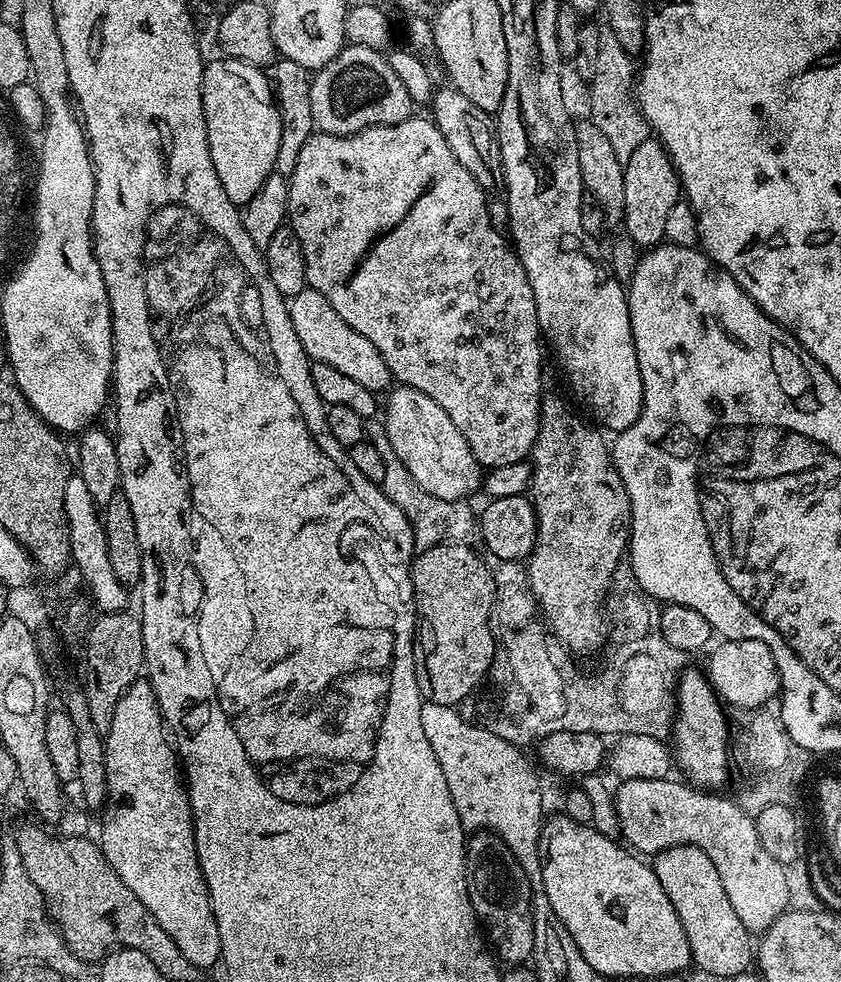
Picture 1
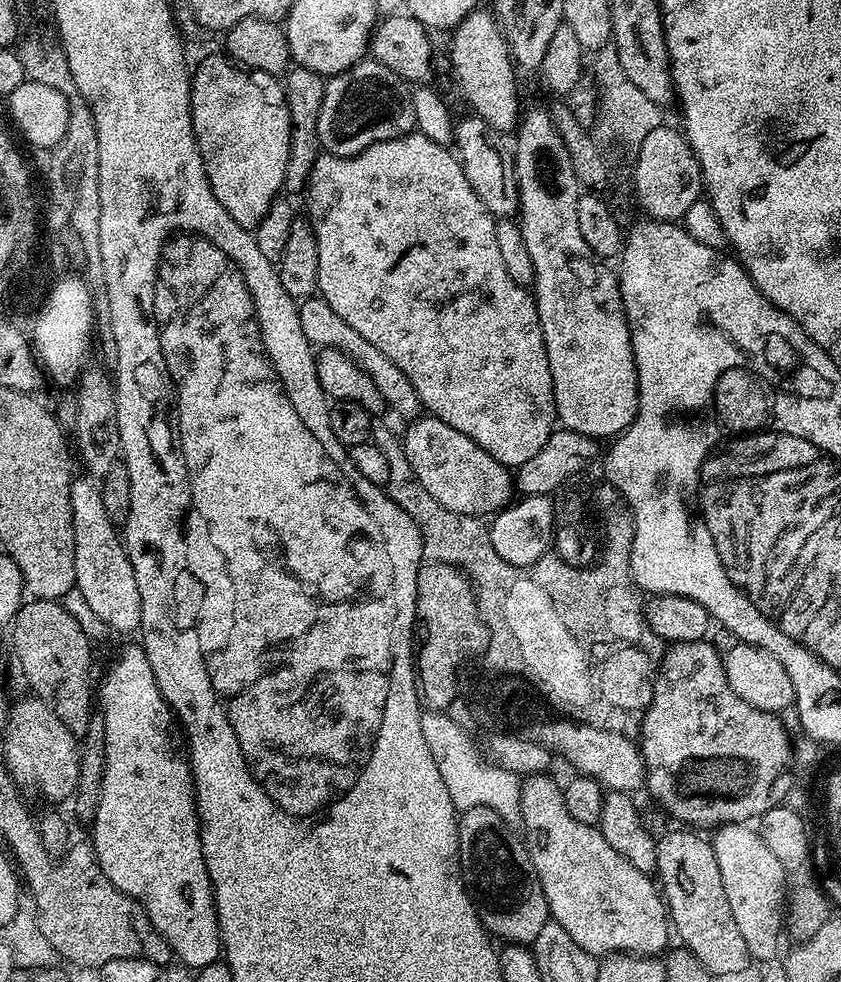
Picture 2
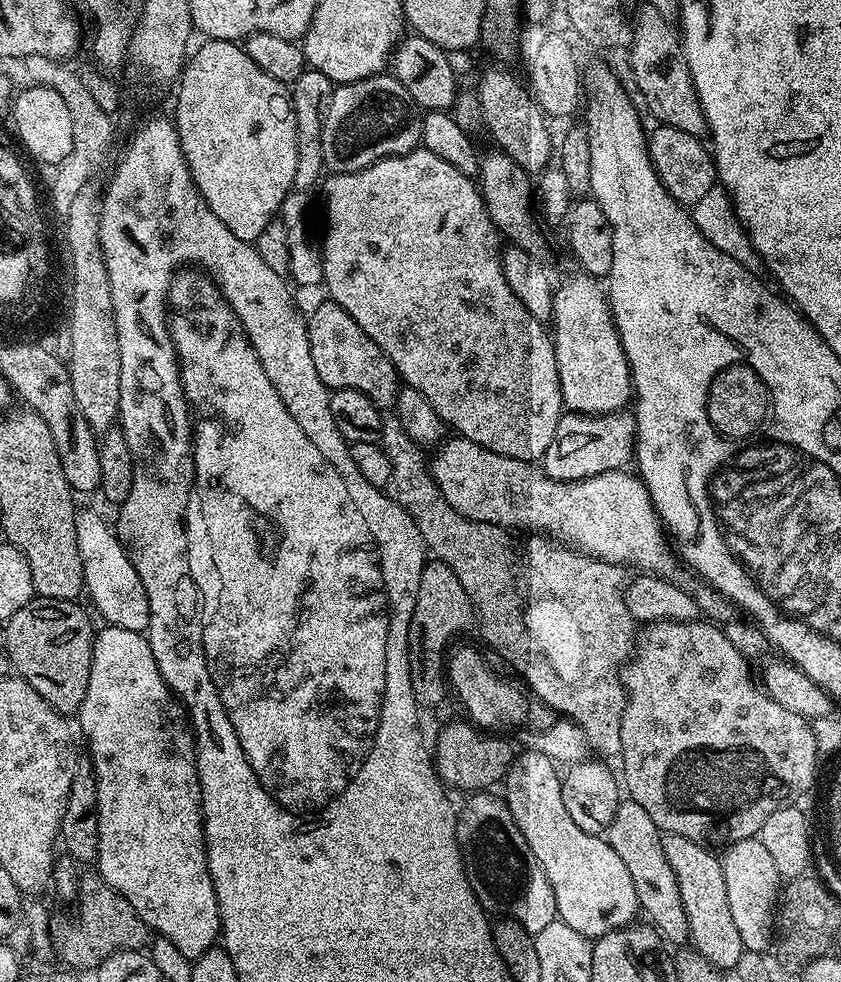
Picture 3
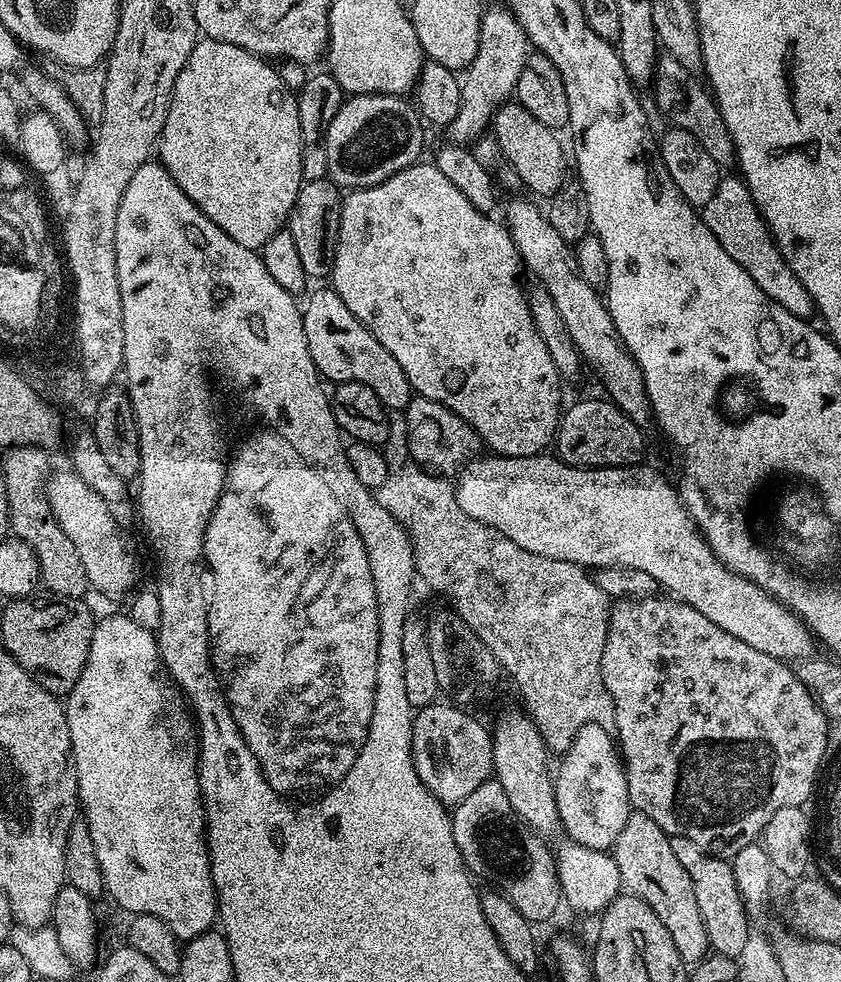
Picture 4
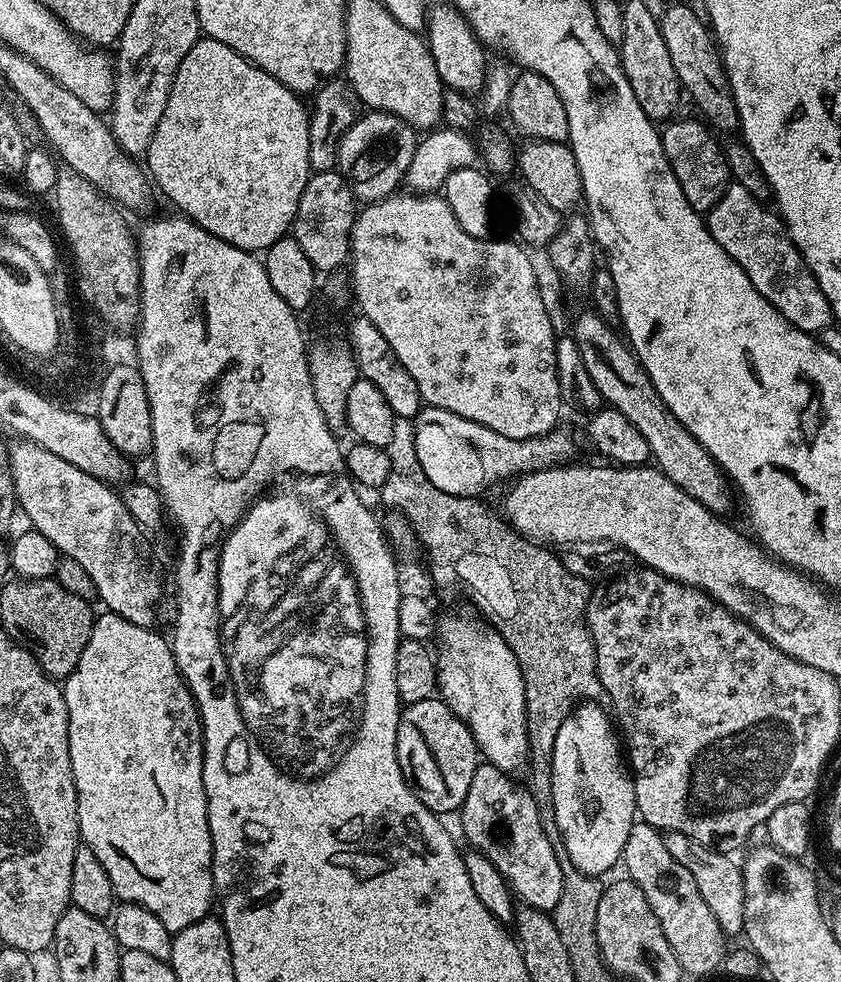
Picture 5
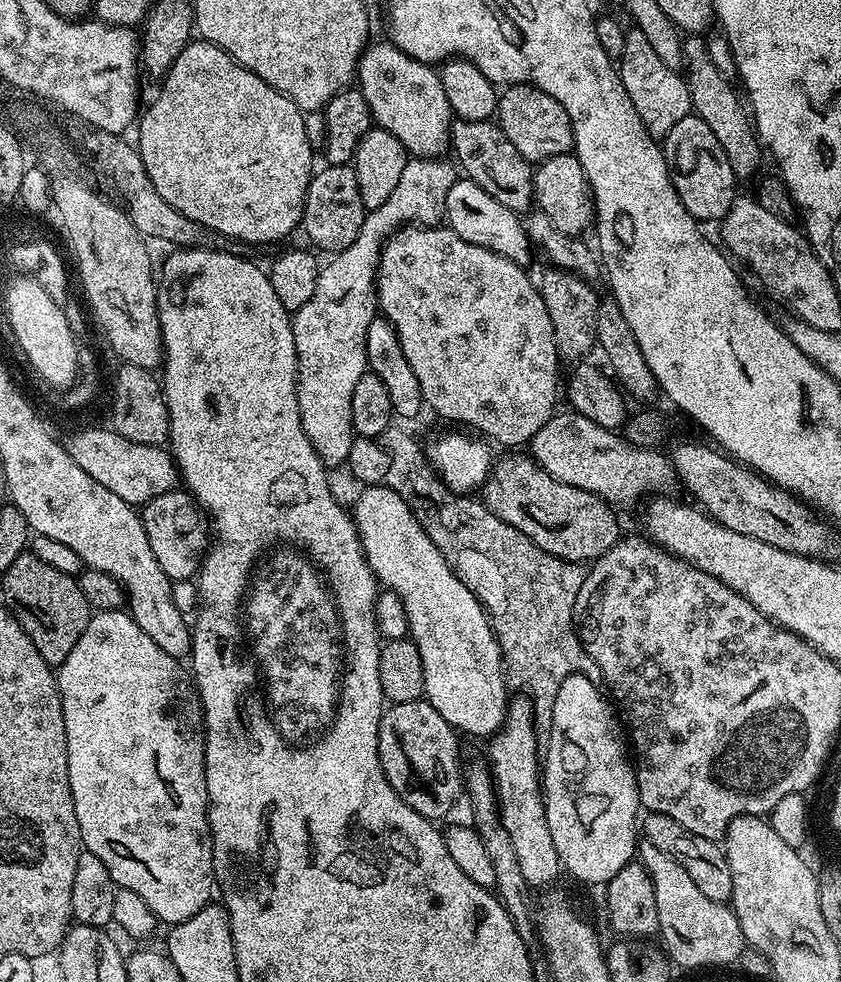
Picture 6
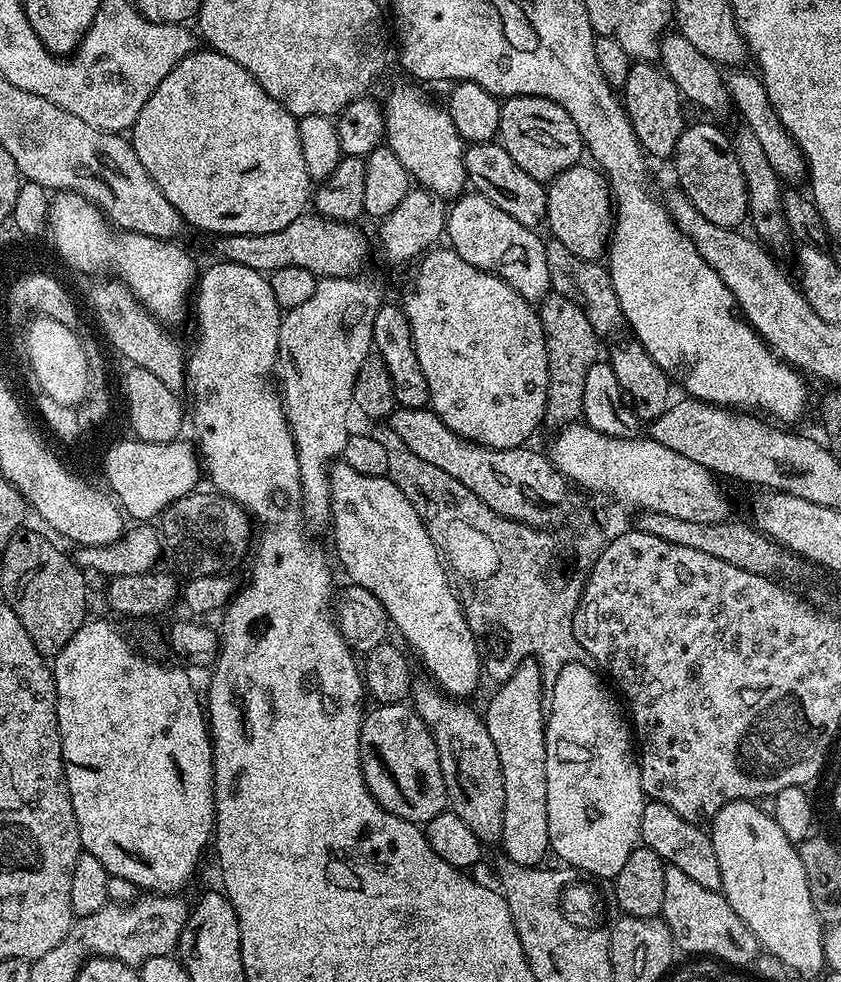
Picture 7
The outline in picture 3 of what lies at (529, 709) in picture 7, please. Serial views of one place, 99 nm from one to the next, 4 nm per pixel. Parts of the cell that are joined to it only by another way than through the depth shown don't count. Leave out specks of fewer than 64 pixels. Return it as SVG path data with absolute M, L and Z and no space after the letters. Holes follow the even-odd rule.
M481 790L469 795L464 809L459 809L456 841L464 859L464 872L485 912L497 912L497 917L518 922L527 932L535 934L546 930L546 926L558 918L554 890L550 878L546 878L546 870L542 870L538 858L534 858L534 850L526 846L526 838L522 838L522 830L518 830L508 805L499 795L492 794Z

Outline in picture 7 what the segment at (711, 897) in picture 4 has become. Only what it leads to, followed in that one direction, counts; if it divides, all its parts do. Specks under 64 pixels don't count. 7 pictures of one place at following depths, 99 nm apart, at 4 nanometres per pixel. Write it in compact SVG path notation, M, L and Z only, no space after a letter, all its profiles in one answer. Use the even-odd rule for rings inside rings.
M648 800L642 810L640 838L643 847L654 850L654 854L663 858L665 865L682 870L686 878L698 882L698 886L706 886L706 890L720 891L722 870L718 870L718 857L714 854L711 835L701 825L678 818L678 814L662 802Z

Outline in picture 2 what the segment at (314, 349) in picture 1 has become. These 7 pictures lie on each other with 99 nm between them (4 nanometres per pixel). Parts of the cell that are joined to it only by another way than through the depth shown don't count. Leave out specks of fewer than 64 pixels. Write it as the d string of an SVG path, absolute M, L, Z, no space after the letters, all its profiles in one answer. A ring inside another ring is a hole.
M319 298L301 300L298 307L302 334L306 334L309 344L317 349L337 348L346 353L362 371L370 374L374 386L378 386L378 394L382 394L385 405L389 409L393 408L404 419L404 422L411 422L421 415L422 405L418 398L418 390L414 390L414 386L410 386L410 378L406 378L406 374L402 374L402 370L398 370L398 366L394 366L394 362L390 362L390 358L386 358L386 354L382 354L382 350L378 350L378 346L370 346L370 342L366 342L366 338L362 338L362 334L358 334L358 330L346 326L346 322L342 322L342 318L338 318L338 314L334 314L334 310L330 310L330 306L325 300Z

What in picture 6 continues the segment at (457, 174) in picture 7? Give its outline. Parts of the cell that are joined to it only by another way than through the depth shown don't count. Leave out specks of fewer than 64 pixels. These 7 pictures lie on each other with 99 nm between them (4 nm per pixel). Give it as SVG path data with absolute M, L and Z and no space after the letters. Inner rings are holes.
M372 42L360 56L358 87L372 111L375 127L394 134L413 157L440 158L449 151L454 117L439 71L433 65L410 58L391 42Z

